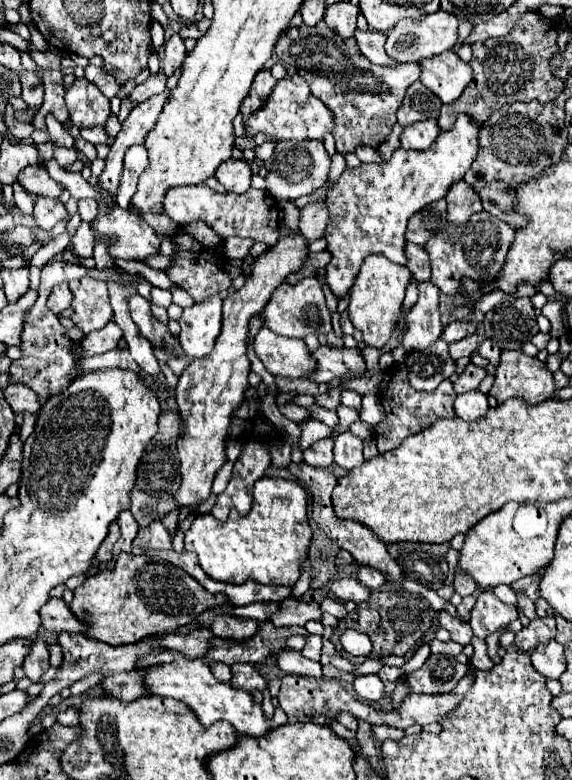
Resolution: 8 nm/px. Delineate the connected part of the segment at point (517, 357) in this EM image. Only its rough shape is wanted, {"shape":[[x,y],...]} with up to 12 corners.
{"shape":[[521,350],[501,352],[499,404],[539,404],[555,392],[549,368]]}

